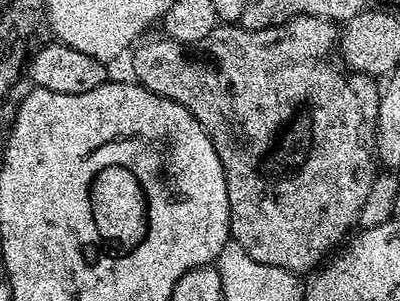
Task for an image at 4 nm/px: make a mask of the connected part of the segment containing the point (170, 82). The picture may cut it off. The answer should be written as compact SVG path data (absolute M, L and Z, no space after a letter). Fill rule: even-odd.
M294 16L286 24L278 24L275 28L264 28L254 32L249 32L240 26L218 26L214 28L208 39L209 56L213 60L196 60L195 57L188 56L185 53L188 51L177 41L168 38L160 39L149 40L146 44L138 43L132 49L132 52L134 51L132 79L171 102L179 102L179 106L186 108L204 126L205 132L215 146L215 154L219 154L219 162L223 162L223 170L227 178L229 235L232 243L243 246L243 250L247 250L247 254L251 254L255 262L263 262L267 266L282 268L294 274L309 271L312 273L330 255L328 252L337 243L340 245L354 231L357 214L363 208L363 202L367 202L367 194L371 194L375 175L375 169L373 169L375 137L379 132L377 119L381 101L381 88L378 81L374 77L365 76L362 72L346 70L340 63L333 64L329 55L332 52L334 55L335 45L339 40L339 28L334 21L324 20L318 16Z

